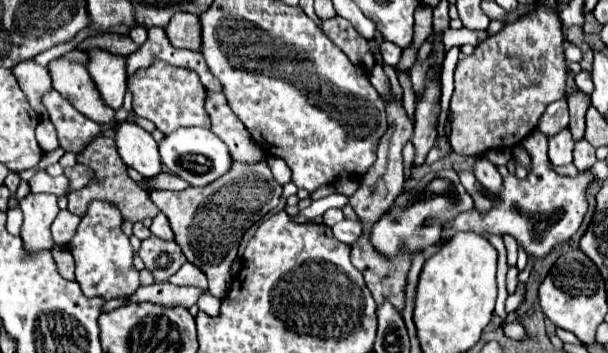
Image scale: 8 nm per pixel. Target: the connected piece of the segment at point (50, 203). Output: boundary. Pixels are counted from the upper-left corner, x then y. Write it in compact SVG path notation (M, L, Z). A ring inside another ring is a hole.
M28 194L20 200L20 208L24 212L22 224L22 240L30 252L38 252L38 248L52 250L54 242L50 236L50 224L54 222L56 214L60 212L54 194Z

